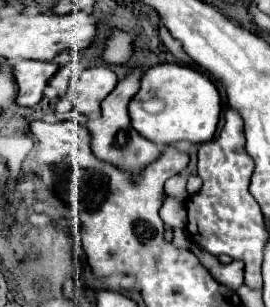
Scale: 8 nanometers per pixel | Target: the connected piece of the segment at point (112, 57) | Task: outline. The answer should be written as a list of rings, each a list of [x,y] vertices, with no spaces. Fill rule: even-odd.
[[[115,30],[107,42],[103,58],[111,64],[123,64],[129,60],[131,52],[133,52],[133,34]]]

